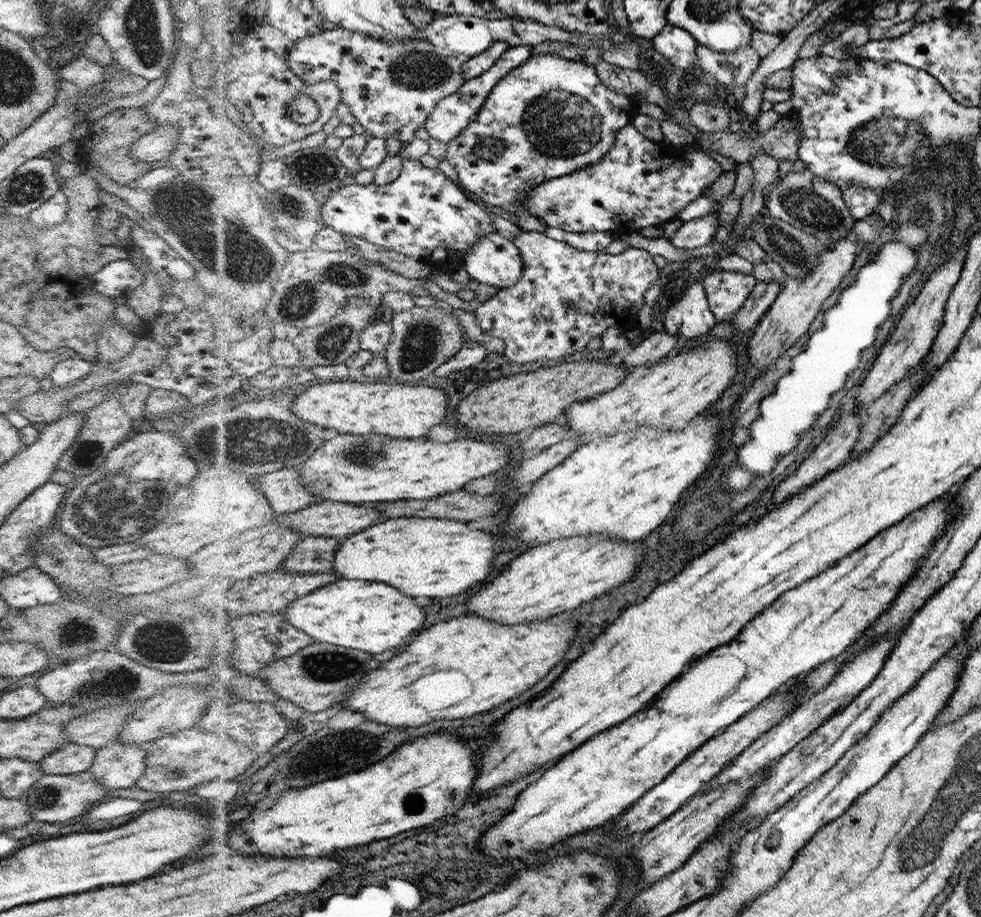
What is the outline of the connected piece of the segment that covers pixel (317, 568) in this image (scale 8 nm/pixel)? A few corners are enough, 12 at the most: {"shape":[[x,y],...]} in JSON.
{"shape":[[303,538],[282,570],[333,572],[343,538]]}

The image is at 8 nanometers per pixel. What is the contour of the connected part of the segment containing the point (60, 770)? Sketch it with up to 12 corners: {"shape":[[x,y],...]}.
{"shape":[[66,742],[39,763],[46,775],[77,774],[95,759],[90,746]]}

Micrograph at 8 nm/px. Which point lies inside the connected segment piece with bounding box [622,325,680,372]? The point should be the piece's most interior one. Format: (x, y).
(659, 344)

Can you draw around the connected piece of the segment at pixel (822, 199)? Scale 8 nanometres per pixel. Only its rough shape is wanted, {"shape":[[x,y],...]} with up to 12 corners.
{"shape":[[791,172],[766,190],[774,218],[823,243],[855,218],[836,183]]}

